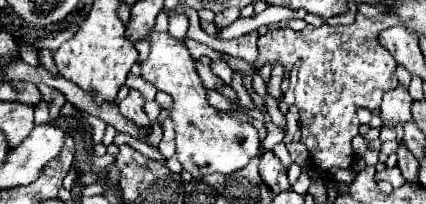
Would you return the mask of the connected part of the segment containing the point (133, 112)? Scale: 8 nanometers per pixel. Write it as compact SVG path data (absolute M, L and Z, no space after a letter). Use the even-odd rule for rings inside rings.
M130 91L130 95L124 99L124 101L120 101L118 103L118 109L120 109L120 113L128 119L128 121L132 121L134 125L138 125L140 129L144 129L146 133L152 129L152 121L146 117L146 113L144 113L144 99L140 97L140 93L138 91Z

